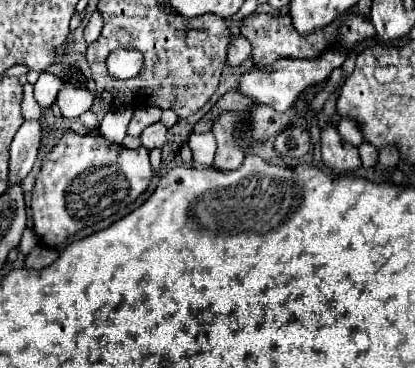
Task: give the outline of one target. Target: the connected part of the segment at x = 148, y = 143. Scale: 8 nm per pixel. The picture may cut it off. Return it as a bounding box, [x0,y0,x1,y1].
[141,121,167,149]

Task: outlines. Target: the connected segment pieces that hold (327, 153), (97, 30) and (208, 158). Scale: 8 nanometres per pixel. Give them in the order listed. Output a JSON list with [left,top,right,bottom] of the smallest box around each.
[[321,121,361,173],[85,11,103,43],[189,133,215,165]]

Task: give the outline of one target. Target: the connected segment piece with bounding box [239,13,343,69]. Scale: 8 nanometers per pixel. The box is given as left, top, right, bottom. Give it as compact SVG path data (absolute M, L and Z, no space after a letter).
M259 13L259 15L251 15L247 19L241 21L241 35L249 39L251 43L251 61L253 61L253 67L257 69L265 69L267 65L273 65L277 59L283 59L283 57L289 57L289 59L311 59L311 57L317 57L321 51L325 51L327 47L335 45L337 43L337 37L341 35L339 33L339 27L341 27L343 19L339 17L337 21L333 21L333 25L325 27L325 29L319 29L315 33L309 33L309 35L301 35L295 31L293 23L291 23L291 17L287 15L269 15L269 13Z

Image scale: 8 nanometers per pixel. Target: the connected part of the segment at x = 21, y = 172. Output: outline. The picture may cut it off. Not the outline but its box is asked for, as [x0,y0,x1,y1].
[9,121,41,187]

